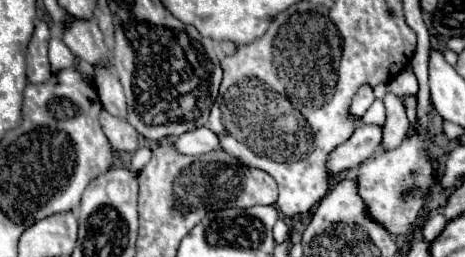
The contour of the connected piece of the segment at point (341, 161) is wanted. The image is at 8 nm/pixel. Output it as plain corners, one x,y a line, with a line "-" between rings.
359,125
359,129
353,133
349,141
339,145
335,153
331,153
327,167
331,173
341,173
355,169
369,157
381,151
383,141
383,127
381,125

